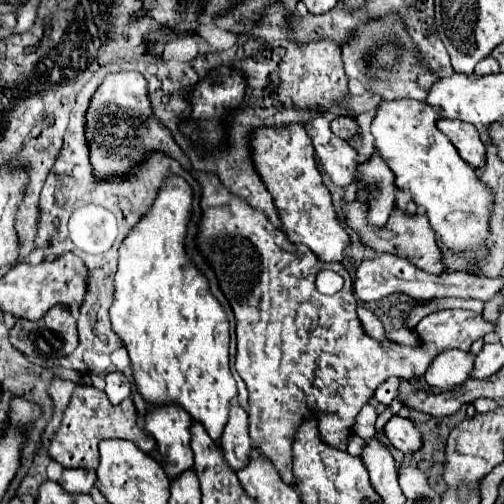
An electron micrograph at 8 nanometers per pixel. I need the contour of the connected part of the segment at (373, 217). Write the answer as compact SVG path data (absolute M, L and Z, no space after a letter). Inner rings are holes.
M376 152L366 160L360 162L354 170L354 186L356 186L356 200L364 202L368 206L368 224L372 226L384 226L392 214L392 210L396 208L396 184L394 184L394 174L388 168L388 164L382 162L380 152Z

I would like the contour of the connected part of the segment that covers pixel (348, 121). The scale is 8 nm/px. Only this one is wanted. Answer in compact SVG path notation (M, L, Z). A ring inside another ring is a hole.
M336 116L336 118L332 120L330 128L332 128L332 132L334 132L336 136L340 136L340 138L346 140L346 138L350 138L352 134L356 134L356 120L350 118L350 116Z

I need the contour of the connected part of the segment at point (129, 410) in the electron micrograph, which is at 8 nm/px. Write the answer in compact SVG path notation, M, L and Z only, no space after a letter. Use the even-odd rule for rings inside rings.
M78 386L64 412L62 426L56 432L56 436L48 448L48 454L52 456L52 460L60 462L64 468L96 470L100 464L98 444L100 444L100 440L108 440L108 438L130 440L144 452L150 452L156 448L156 440L138 422L138 412L134 408L132 398L126 398L118 406L112 406L112 402L106 398L106 394L102 390L98 390L94 386Z

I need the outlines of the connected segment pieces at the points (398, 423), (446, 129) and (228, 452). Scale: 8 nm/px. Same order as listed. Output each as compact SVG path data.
M392 416L386 426L384 426L384 434L390 440L390 444L402 452L414 452L420 448L422 440L420 440L420 432L416 430L416 426L412 424L412 420L404 418L404 416Z
M438 120L438 128L452 140L462 160L474 168L486 166L486 144L480 140L476 126L458 120Z
M232 400L230 416L224 426L220 444L224 448L224 456L228 464L234 470L240 470L246 466L252 452L252 440L248 436L248 414L236 400Z

